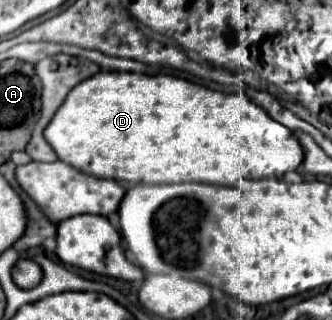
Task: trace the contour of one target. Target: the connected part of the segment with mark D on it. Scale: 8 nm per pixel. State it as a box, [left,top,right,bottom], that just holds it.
[44,71,304,185]

